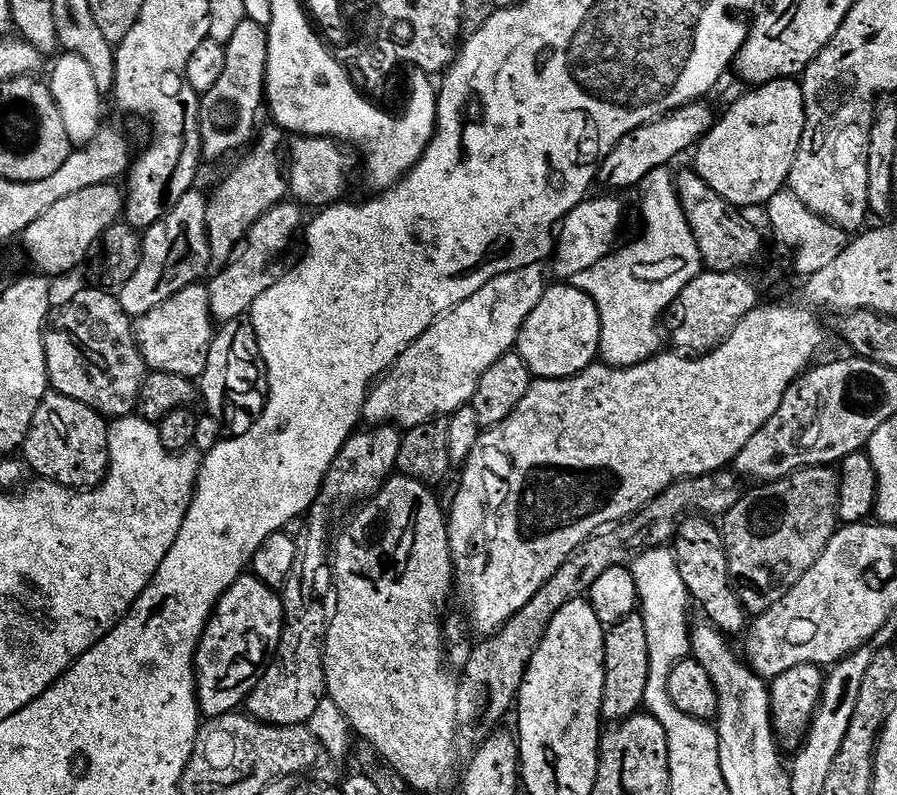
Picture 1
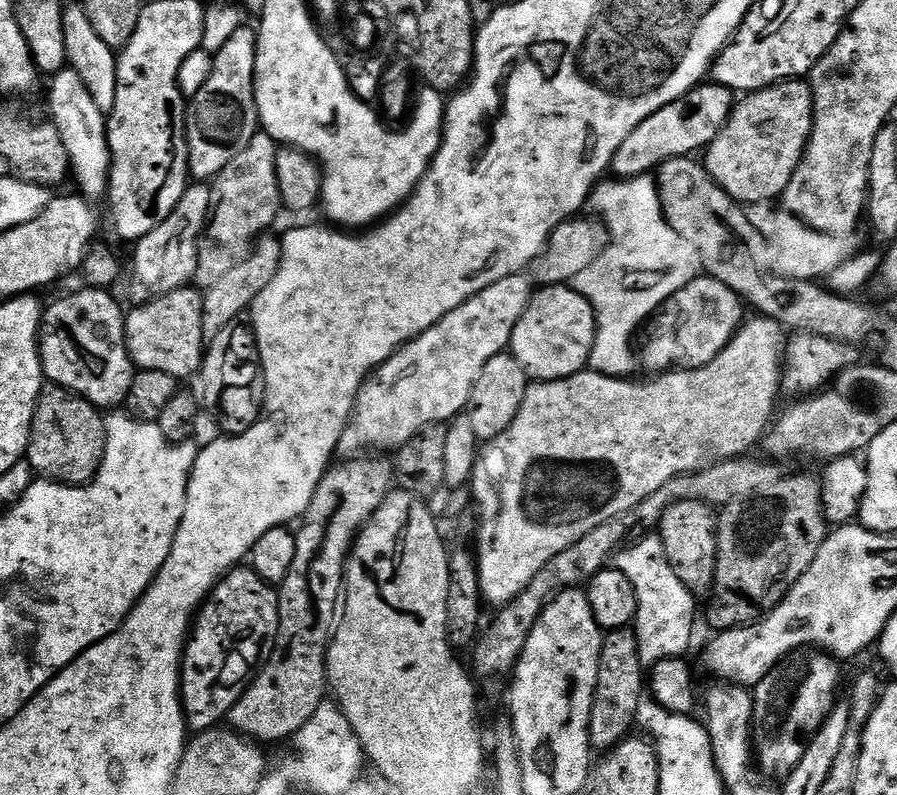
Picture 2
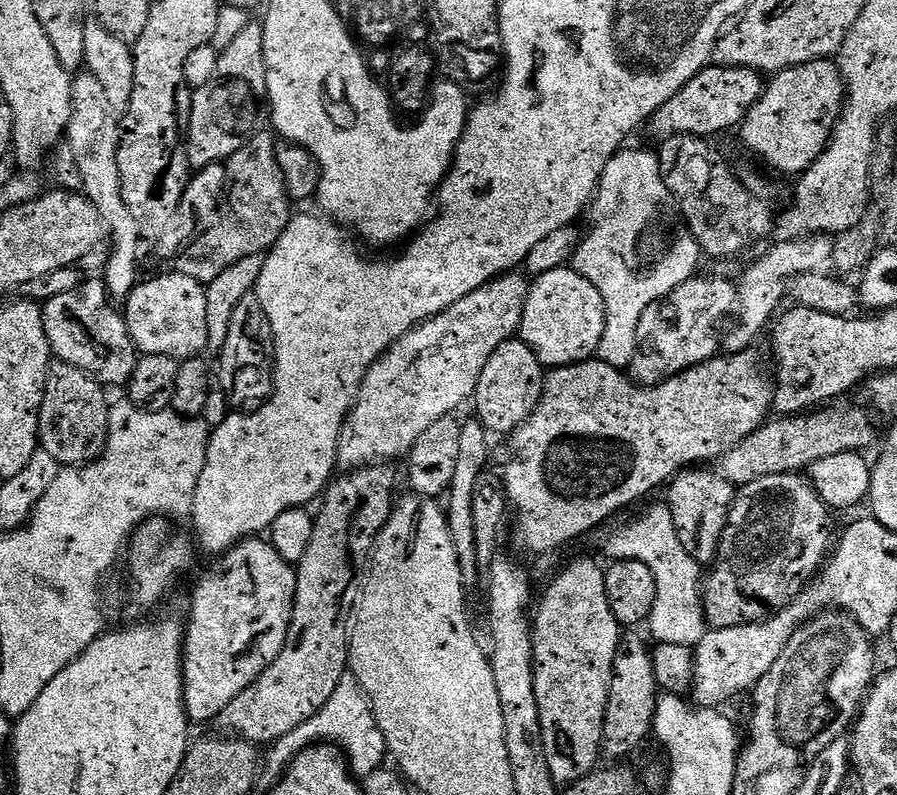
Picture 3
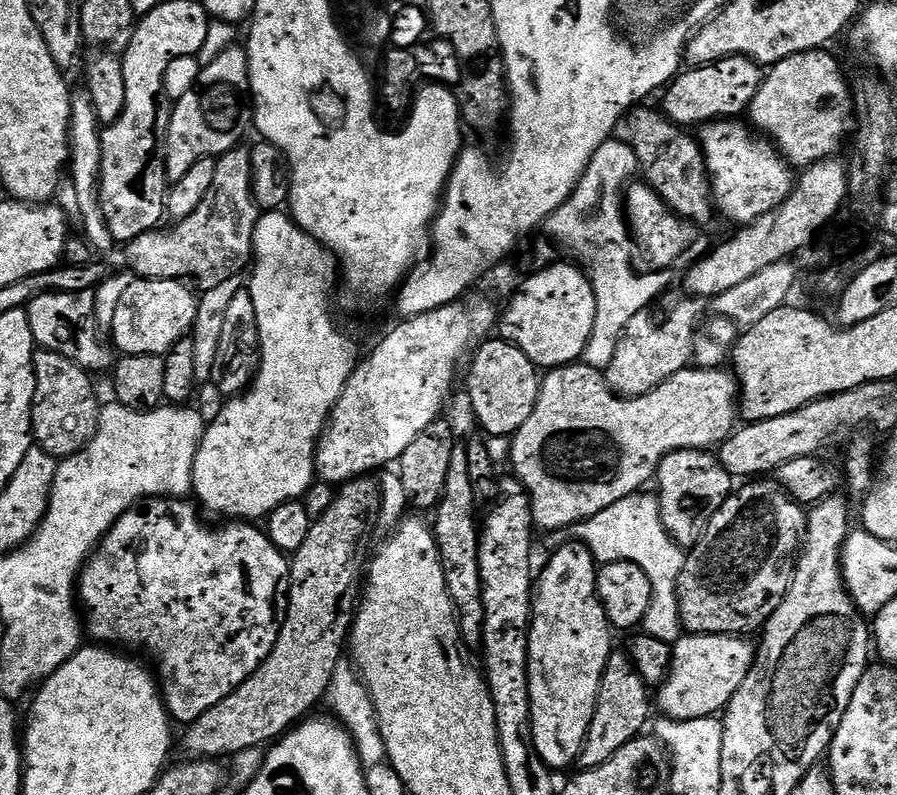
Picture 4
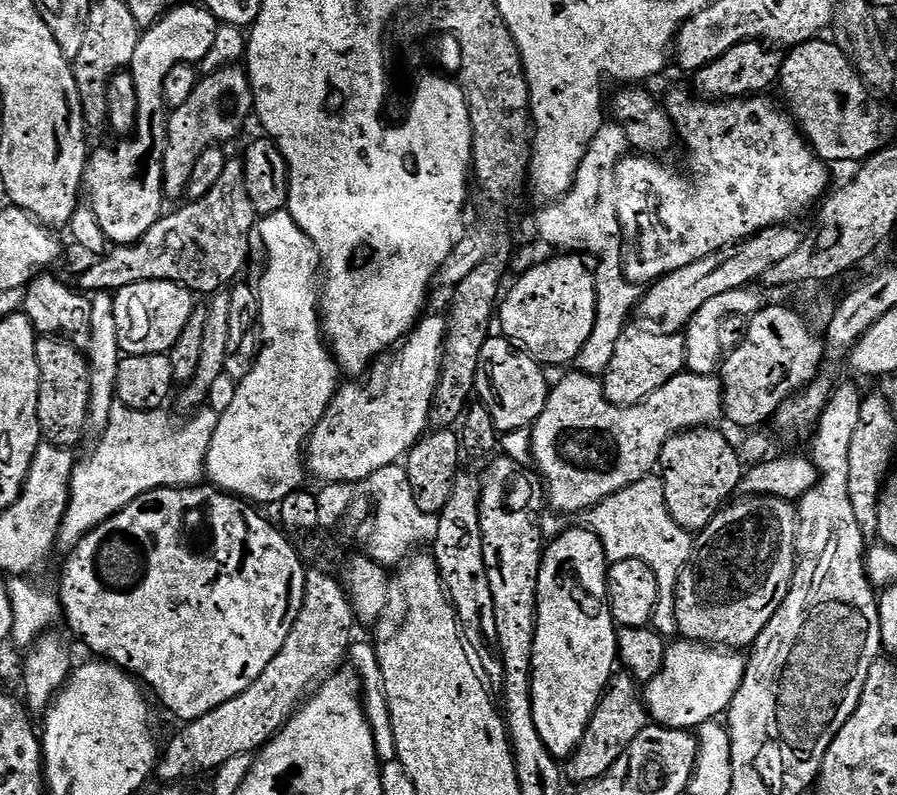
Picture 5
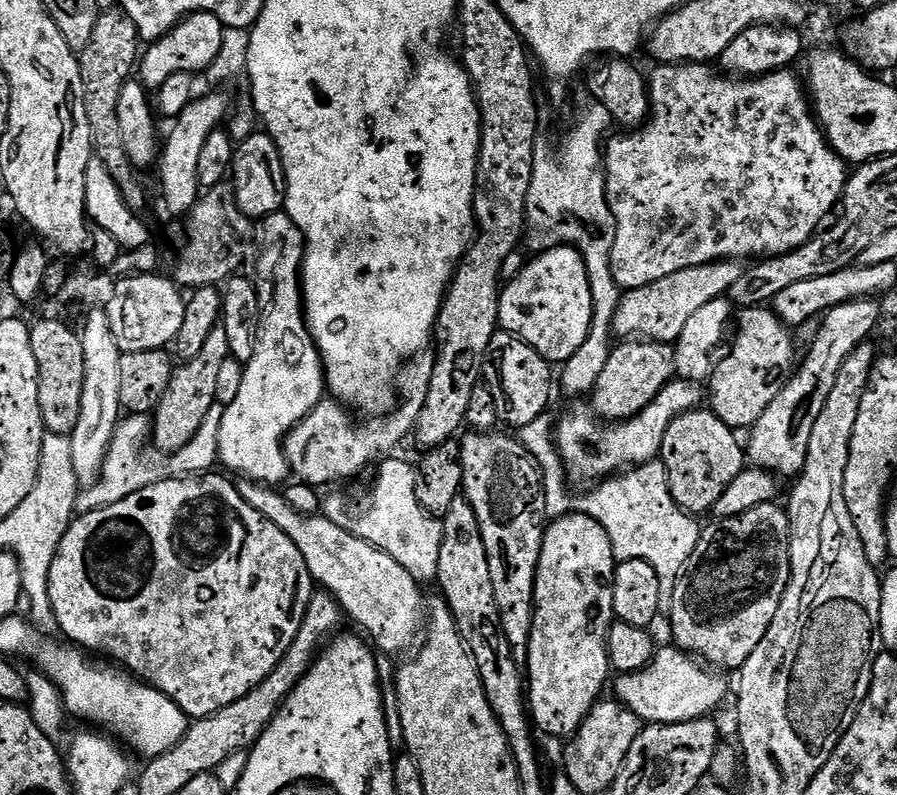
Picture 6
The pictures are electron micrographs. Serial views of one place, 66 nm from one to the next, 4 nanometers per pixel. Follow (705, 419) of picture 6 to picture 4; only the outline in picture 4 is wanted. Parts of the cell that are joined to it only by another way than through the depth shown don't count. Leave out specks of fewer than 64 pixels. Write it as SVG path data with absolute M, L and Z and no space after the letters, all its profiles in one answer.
M702 448L671 452L660 463L660 513L672 539L685 550L691 550L706 534L717 510L734 491L734 478L724 469L719 455Z

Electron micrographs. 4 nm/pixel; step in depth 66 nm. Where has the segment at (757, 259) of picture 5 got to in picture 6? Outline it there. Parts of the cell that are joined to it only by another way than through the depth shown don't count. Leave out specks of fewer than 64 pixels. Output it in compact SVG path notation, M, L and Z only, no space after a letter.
M718 260L714 264L678 270L678 274L650 282L650 286L629 288L620 297L612 331L620 338L643 338L645 341L671 345L680 338L686 322L702 306L720 297L727 297L730 286L738 282L741 271L741 265L737 261Z

